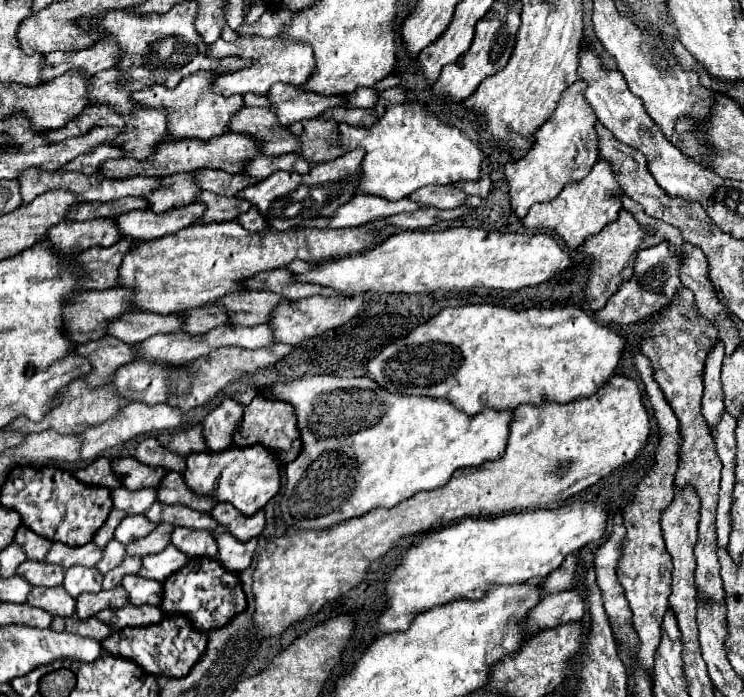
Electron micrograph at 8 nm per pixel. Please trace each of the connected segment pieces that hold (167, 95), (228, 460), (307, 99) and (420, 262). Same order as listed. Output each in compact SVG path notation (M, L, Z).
M198 72L192 74L188 78L184 78L174 90L168 90L164 86L152 86L140 92L132 92L132 100L138 106L144 108L166 108L166 116L168 116L168 136L170 138L198 138L198 140L210 140L212 136L220 136L228 130L228 118L240 110L242 104L242 96L218 96L210 90L210 82L212 82L214 74L210 72Z
M230 446L226 452L198 452L186 458L186 472L182 474L186 486L200 494L212 496L216 502L230 502L242 514L254 514L280 490L280 464L264 446Z
M274 84L274 88L270 88L266 96L276 112L278 124L284 128L292 122L316 118L324 110L344 104L342 96L320 96L314 92L302 92L298 86L290 84Z
M450 228L444 232L404 230L376 244L372 250L350 254L336 260L316 264L306 274L296 274L294 280L330 286L346 296L356 294L420 294L436 290L466 290L466 288L496 288L520 290L550 280L560 270L574 262L548 234L502 234L482 228Z

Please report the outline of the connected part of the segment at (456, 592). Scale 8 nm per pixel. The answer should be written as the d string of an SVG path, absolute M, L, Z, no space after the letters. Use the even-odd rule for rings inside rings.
M574 502L556 510L520 512L500 518L466 518L410 546L386 578L386 608L378 618L378 634L404 632L414 616L456 598L478 600L494 584L542 580L562 560L582 546L602 542L606 534L606 504Z

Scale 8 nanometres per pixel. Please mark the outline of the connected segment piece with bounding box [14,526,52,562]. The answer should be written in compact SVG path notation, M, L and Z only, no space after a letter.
M20 526L18 530L16 530L16 536L14 536L14 542L18 544L18 546L22 546L22 550L26 552L26 556L28 556L28 560L44 560L44 556L48 554L48 550L50 550L50 540L48 538L44 538L44 536L38 536L38 534L34 534L32 530L28 530L28 528L24 528L24 526Z

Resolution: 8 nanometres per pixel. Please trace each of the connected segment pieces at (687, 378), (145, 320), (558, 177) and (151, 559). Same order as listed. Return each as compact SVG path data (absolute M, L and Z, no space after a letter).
M682 290L674 294L674 300L658 314L658 320L652 320L652 328L642 334L640 352L650 358L654 368L654 378L662 386L662 392L672 406L678 422L680 422L680 464L676 470L676 486L694 486L700 498L700 524L698 524L698 542L694 546L694 554L698 560L696 568L696 586L702 598L706 600L722 600L724 588L720 578L720 562L716 556L716 504L718 504L718 486L720 486L720 470L722 462L716 454L714 438L710 434L710 426L702 416L702 392L704 392L704 362L708 352L714 348L718 340L716 328L698 314L694 308L694 296L690 290Z
M130 312L130 316L122 316L122 320L114 320L110 324L110 336L118 336L118 340L126 340L126 344L138 344L154 334L168 334L182 330L182 320L176 314L150 314L150 312Z
M582 80L574 82L570 88L566 88L562 92L562 98L554 110L554 114L548 118L548 122L534 134L534 144L532 148L528 150L526 156L522 156L520 160L512 162L512 164L506 164L504 166L504 176L508 180L508 188L510 188L510 206L512 206L512 212L514 216L518 218L524 218L528 208L532 204L538 204L538 202L548 202L550 198L556 198L564 184L570 184L570 182L578 182L582 178L588 176L588 172L592 170L592 166L598 162L598 146L596 146L596 130L594 130L594 124L596 124L596 116L592 112L592 108L588 106L588 102L584 100L582 92L584 92L586 84Z
M170 544L154 556L144 556L142 558L142 568L140 568L138 574L142 578L164 582L168 576L178 572L182 566L186 566L186 562L188 562L188 558L182 556L182 552L178 552L178 548L174 548Z

